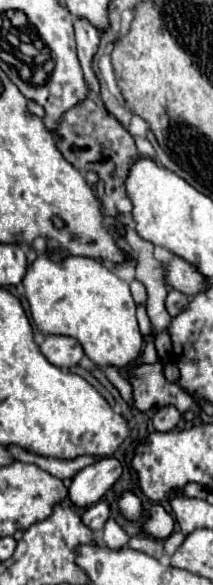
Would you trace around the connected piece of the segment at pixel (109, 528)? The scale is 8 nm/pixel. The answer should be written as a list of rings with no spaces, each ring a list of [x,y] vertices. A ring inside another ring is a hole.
[[[110,518],[104,526],[104,546],[110,548],[110,550],[120,550],[120,548],[126,548],[128,546],[128,534],[114,522],[114,518]]]

